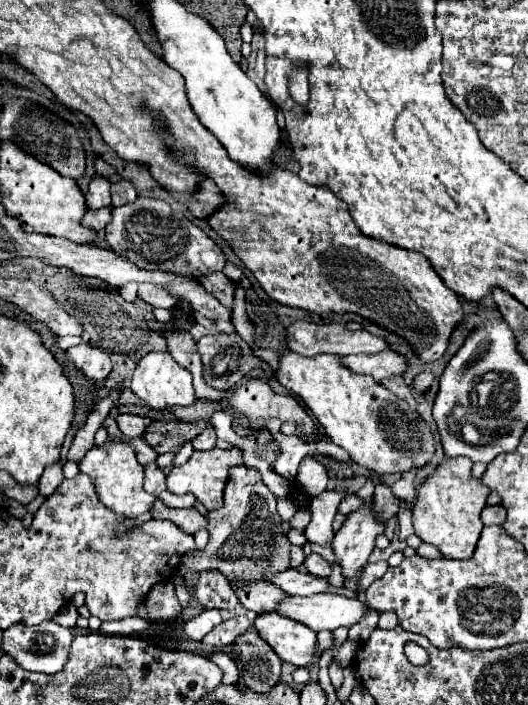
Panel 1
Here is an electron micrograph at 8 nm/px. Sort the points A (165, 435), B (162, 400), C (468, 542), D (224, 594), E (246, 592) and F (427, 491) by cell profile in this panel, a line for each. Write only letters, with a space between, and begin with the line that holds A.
A
B
C F
D
E

